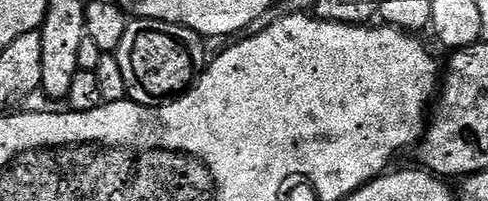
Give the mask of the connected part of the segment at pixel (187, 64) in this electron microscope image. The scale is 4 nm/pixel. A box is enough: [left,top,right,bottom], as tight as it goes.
[116,19,207,108]

